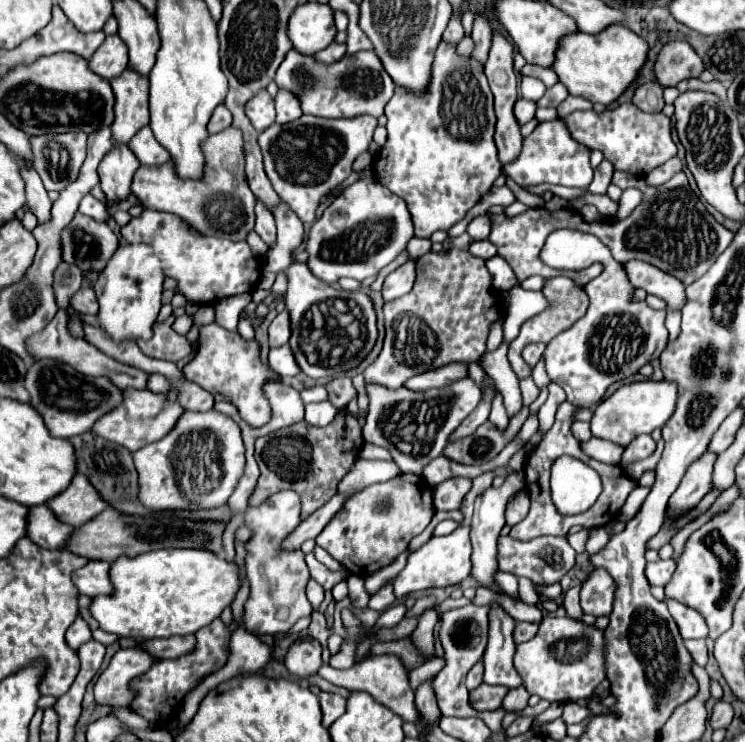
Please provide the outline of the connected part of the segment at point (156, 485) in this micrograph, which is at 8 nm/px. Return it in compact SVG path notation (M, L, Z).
M214 409L206 413L182 413L174 429L160 441L146 445L134 453L138 477L140 477L140 503L150 511L204 511L222 507L238 485L244 471L244 445L240 427L224 413Z

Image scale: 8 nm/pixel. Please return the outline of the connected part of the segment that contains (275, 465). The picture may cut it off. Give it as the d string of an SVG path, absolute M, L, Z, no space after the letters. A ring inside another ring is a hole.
M340 409L336 419L326 427L310 427L304 421L280 429L256 441L256 461L260 465L260 479L250 497L250 505L260 505L272 493L292 489L302 499L302 519L310 517L320 505L338 493L338 483L352 469L364 445L362 427L346 409ZM304 427L304 437L302 437Z

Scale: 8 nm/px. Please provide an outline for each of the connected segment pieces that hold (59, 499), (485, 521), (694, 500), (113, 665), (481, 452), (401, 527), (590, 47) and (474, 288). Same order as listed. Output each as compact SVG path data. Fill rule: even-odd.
M76 473L72 485L68 485L64 493L52 497L46 505L56 513L56 517L60 517L60 521L72 527L84 525L108 507L82 473Z
M514 473L512 477L506 479L504 485L500 487L488 487L484 493L480 493L474 501L474 517L472 517L472 577L476 577L480 583L488 583L494 585L494 573L498 571L498 563L496 563L496 541L500 535L500 529L504 527L504 509L506 509L506 501L510 497L510 493L514 493L516 489L524 487L524 475L522 473Z
M704 453L698 461L694 461L686 475L680 481L680 487L674 491L668 503L668 513L670 515L680 515L696 507L702 497L712 489L712 469L716 461L716 453Z
M140 645L120 649L94 685L96 703L112 707L128 707L128 703L134 699L130 683L136 677L144 675L154 661L156 657L148 657L148 653L140 649Z
M528 407L522 409L522 413L518 417L514 417L508 425L508 429L500 431L494 423L486 421L484 425L480 425L480 429L476 429L476 433L472 437L466 437L464 441L456 441L456 443L448 443L448 447L444 449L444 455L450 457L452 461L464 463L464 465L480 465L486 463L490 459L494 459L518 433L518 429L522 427L522 423L528 417Z
M400 475L386 483L370 485L348 499L344 509L340 509L316 537L316 545L340 561L350 575L366 577L390 565L402 551L406 551L410 539L428 527L432 515L432 491L426 481L418 475Z
M612 25L612 29L604 29L604 33L598 35L576 31L560 41L556 49L556 61L550 69L558 75L558 81L566 85L570 95L584 97L592 103L610 105L636 79L640 67L646 61L646 53L648 43L624 25Z
M450 249L446 255L426 253L416 261L416 273L418 275L412 291L384 305L386 339L378 359L364 371L364 379L368 383L378 383L388 389L398 389L406 379L420 375L428 369L436 369L454 361L462 361L462 363L478 361L478 357L482 357L482 353L486 351L486 337L490 325L502 315L500 297L492 289L490 273L484 265L484 259L474 257L468 251Z

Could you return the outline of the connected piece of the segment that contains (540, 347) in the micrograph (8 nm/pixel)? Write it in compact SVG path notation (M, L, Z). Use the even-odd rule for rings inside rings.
M532 343L532 345L526 345L524 351L522 351L522 357L524 361L534 367L538 363L538 355L544 351L544 343Z

